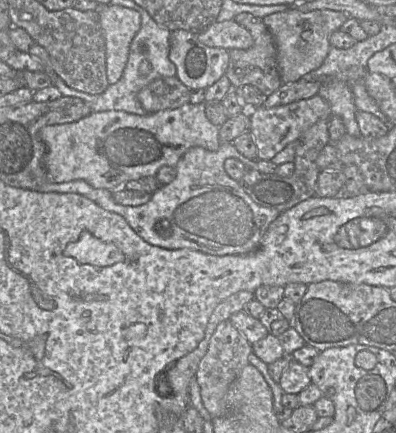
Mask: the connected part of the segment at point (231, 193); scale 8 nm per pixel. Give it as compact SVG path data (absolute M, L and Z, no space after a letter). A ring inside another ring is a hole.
M221 143L216 151L192 147L175 165L174 180L163 185L150 200L140 206L124 206L115 202L112 191L97 189L84 181L45 183L36 191L47 193L75 193L82 195L101 208L122 216L130 227L147 243L177 250L188 248L205 254L243 255L256 250L269 225L281 214L255 203L224 169L227 158L236 158L247 168L257 169L259 159L252 160L241 154L232 143ZM161 221L169 222L169 234L161 234Z

